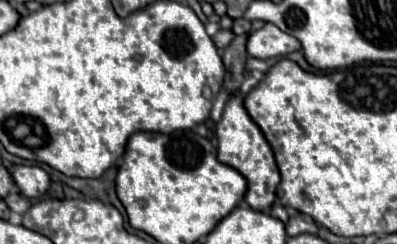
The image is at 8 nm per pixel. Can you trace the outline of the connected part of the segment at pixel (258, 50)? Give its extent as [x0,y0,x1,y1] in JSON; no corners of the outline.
[247,22,301,58]

